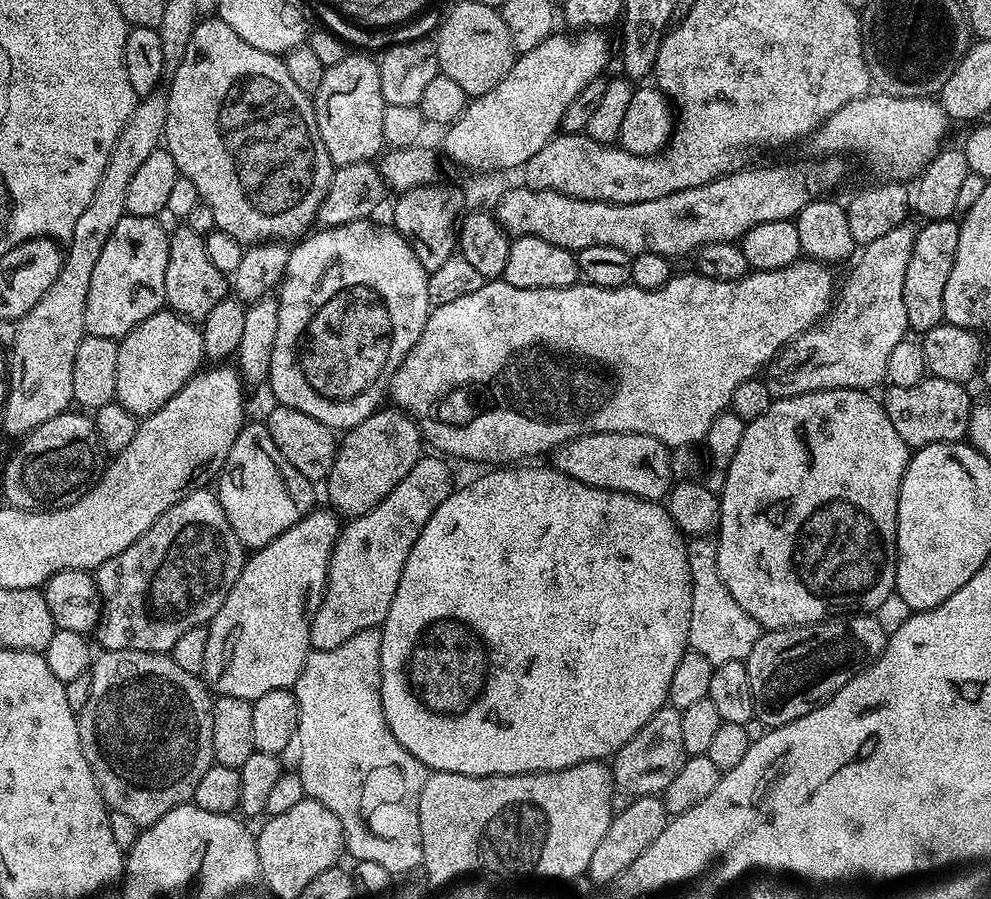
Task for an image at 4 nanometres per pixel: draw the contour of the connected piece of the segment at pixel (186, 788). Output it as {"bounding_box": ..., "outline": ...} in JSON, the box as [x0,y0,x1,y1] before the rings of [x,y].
{"bounding_box":[76,650,214,826],"outline":[[[142,650],[101,651],[92,661],[90,675],[92,677],[90,699],[87,700],[86,706],[82,706],[82,710],[78,713],[76,725],[78,726],[78,738],[82,746],[82,754],[86,754],[86,762],[90,762],[90,770],[94,774],[96,785],[102,794],[104,803],[108,805],[111,811],[118,814],[127,814],[135,824],[147,826],[158,822],[158,818],[162,818],[162,814],[174,810],[179,804],[186,804],[191,801],[194,790],[198,790],[198,781],[202,778],[202,774],[206,774],[206,770],[210,770],[210,766],[214,762],[212,758],[212,751],[214,750],[213,697],[210,695],[205,681],[200,676],[186,674],[186,670],[182,670],[182,666],[178,666],[178,662],[174,662],[171,655],[163,652],[143,652]]]}

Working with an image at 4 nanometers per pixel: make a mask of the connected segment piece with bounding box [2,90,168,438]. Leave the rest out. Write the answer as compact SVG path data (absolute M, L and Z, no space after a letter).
M157 90L137 103L122 134L118 136L118 142L114 142L114 150L106 162L106 170L102 170L102 178L98 178L98 187L94 190L94 198L90 198L90 206L82 210L78 223L74 225L72 237L66 241L62 270L54 286L50 286L50 290L46 290L46 294L38 298L36 305L16 321L14 342L10 346L12 356L10 355L8 396L2 402L4 432L8 436L16 436L15 438L27 436L29 432L42 426L42 422L50 422L50 418L69 411L73 403L74 354L78 350L78 342L82 342L82 338L86 335L84 315L86 314L86 294L90 290L90 277L94 274L94 266L98 263L98 257L102 255L102 246L106 246L110 234L114 234L114 226L118 226L118 222L126 214L126 186L130 186L134 173L142 167L142 162L146 162L146 158L150 158L150 154L154 154L154 150L161 147L167 113L167 91Z

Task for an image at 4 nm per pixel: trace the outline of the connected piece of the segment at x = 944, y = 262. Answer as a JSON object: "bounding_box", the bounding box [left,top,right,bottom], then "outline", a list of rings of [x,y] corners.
{"bounding_box":[902,219,960,333],"outline":[[[955,219],[930,220],[916,234],[910,266],[906,266],[906,282],[902,282],[902,302],[906,302],[908,327],[913,333],[929,332],[934,326],[945,323],[944,295],[946,278],[954,270],[954,254],[958,254],[960,225]]]}

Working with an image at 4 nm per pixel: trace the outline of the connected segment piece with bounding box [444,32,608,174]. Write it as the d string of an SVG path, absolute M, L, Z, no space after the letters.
M590 32L580 40L571 41L566 36L553 34L547 36L534 50L517 55L512 68L486 94L475 97L465 108L463 114L454 123L447 125L444 136L444 152L456 164L469 168L469 173L488 173L502 171L508 167L522 167L546 142L561 131L562 114L566 114L566 106L574 102L578 90L586 86L586 82L596 80L599 72L608 64L608 44L603 35Z

